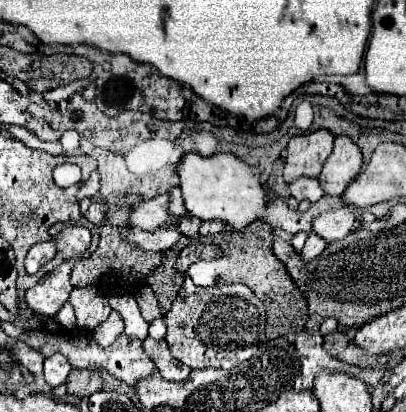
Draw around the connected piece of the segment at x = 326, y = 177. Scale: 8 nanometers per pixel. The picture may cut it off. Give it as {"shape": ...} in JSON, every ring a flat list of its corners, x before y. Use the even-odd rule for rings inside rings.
{"shape":[[336,136,334,150,324,162,320,184,330,196,342,196,346,186,356,178,362,166,362,152,348,136]]}

